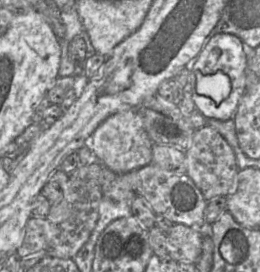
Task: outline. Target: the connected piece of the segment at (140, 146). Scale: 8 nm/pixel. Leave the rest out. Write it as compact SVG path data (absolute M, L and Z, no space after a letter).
M125 109L109 116L85 142L97 161L115 173L131 172L152 163L152 145L137 109Z

